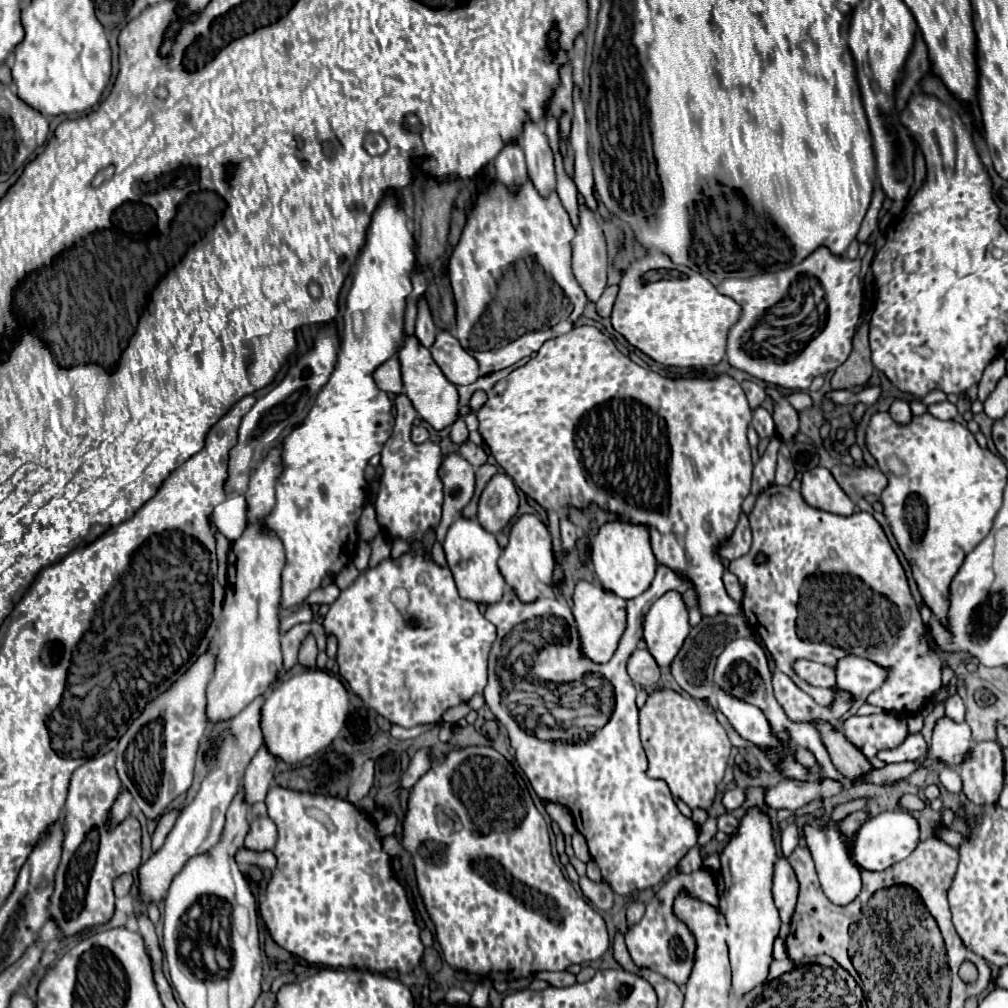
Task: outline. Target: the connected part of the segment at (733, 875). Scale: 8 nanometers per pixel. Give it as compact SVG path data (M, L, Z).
M750 810L738 826L738 834L730 838L722 860L722 878L726 884L724 900L728 908L724 910L724 918L728 922L728 950L732 964L732 994L740 1000L746 996L756 984L762 984L768 978L768 968L774 960L772 948L780 930L778 908L772 900L772 870L776 862L776 846L772 840L770 818L760 814L758 810Z

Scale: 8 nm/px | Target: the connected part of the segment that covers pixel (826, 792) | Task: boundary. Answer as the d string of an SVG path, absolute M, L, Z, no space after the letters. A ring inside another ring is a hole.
M826 778L822 784L818 782L798 782L798 780L780 780L776 786L766 788L764 802L772 810L798 810L800 806L816 800L830 798L842 790L840 782Z

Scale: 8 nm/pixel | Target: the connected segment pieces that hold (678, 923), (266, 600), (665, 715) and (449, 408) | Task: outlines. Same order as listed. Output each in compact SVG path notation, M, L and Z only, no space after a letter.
M700 868L690 874L672 872L668 880L660 886L660 890L654 894L654 898L648 902L644 918L638 924L630 926L626 932L626 946L632 960L638 966L646 966L662 974L664 978L672 980L676 986L684 986L688 982L688 976L692 974L692 964L696 958L696 940L692 936L692 930L674 914L674 900L682 892L686 892L688 896L696 900L708 902L710 906L720 910L720 894L718 894L712 874L706 868Z
M270 450L264 460L258 464L256 472L250 478L250 486L246 490L248 502L248 526L244 534L232 542L228 554L228 584L226 584L226 598L220 628L216 634L216 668L214 678L206 690L206 716L210 722L230 722L238 716L256 696L262 696L268 686L274 682L278 670L282 668L282 652L280 652L280 620L278 620L278 604L280 604L280 572L284 568L284 548L276 536L260 532L260 520L272 510L274 506L274 482L280 474L280 450Z
M656 690L648 696L646 704L640 708L640 738L644 752L648 756L648 776L664 780L672 796L686 802L692 810L694 808L708 810L714 802L718 782L724 778L724 770L728 766L728 758L732 752L730 738L724 726L716 720L714 712L702 710L692 698L684 698L674 690Z
M416 336L404 338L404 344L398 352L400 364L402 364L402 380L404 380L404 394L414 404L418 416L426 420L434 430L450 428L460 418L460 404L458 404L458 390L452 382L446 380L446 376L440 372L438 364L432 360L432 354L428 348L424 348Z

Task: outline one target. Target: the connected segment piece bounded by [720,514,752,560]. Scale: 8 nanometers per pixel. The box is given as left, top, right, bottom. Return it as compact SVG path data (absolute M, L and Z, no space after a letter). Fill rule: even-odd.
M742 514L732 538L720 548L720 554L726 560L734 560L734 558L748 554L750 546L752 546L752 532L750 532L750 524L748 524L748 516Z

